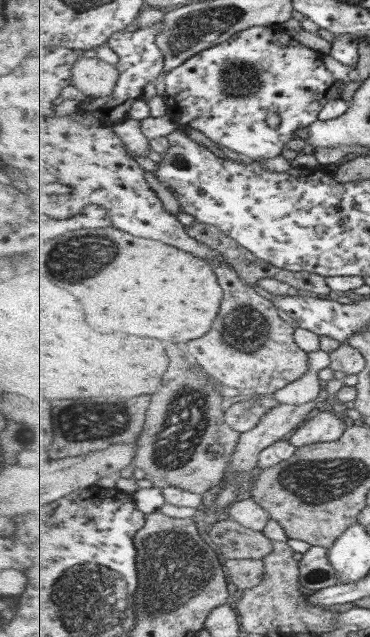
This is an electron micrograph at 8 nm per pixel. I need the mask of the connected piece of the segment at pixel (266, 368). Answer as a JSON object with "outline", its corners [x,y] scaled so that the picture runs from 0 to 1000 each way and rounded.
{"outline":[[[578,411],[565,413],[595,435],[595,446],[608,455],[605,471],[576,516],[549,532],[511,535],[505,538],[511,551],[565,582],[565,587],[614,608],[632,608],[641,612],[676,611],[678,617],[684,614],[735,620],[770,606],[789,609],[803,597],[824,590],[824,584],[835,584],[835,553],[797,538],[797,516],[757,501],[743,476],[695,460],[692,454],[651,438],[635,422]]]}

